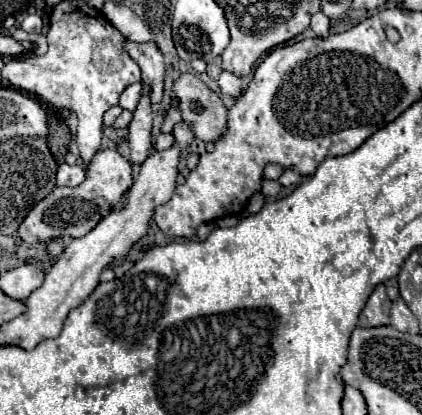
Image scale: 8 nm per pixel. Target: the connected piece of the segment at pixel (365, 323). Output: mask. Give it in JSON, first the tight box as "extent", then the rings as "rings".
{"extent":[360,285,390,327],"rings":[[[378,285],[370,299],[366,301],[366,307],[360,313],[360,327],[376,327],[376,325],[390,325],[390,299],[386,297],[384,285]]]}

